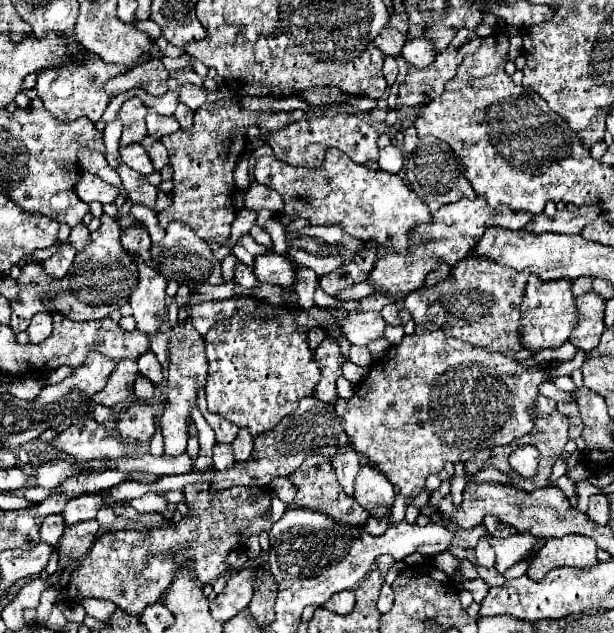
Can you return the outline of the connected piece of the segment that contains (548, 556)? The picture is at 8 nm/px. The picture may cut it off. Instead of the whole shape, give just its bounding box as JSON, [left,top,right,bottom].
[528,534,598,580]

